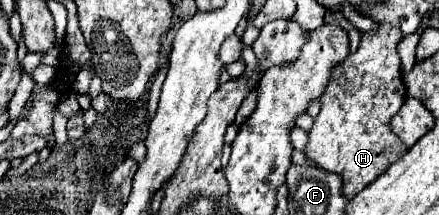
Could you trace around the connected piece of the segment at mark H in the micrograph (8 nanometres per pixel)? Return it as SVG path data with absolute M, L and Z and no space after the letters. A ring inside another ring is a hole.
M379 23L373 31L362 34L358 50L331 71L329 83L319 97L321 111L307 133L309 141L303 153L319 169L337 173L343 179L341 191L347 199L355 197L407 153L401 139L389 131L389 119L407 97L397 53L397 35L403 37L399 27L391 23Z

